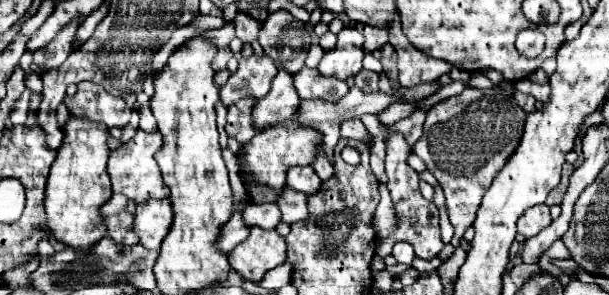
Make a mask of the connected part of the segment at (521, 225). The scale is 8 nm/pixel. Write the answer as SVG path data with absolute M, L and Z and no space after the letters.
M546 204L529 208L517 221L517 231L526 238L536 236L540 230L544 230L548 224L552 224L550 208Z

